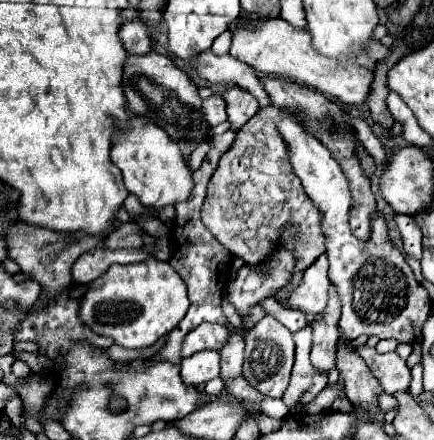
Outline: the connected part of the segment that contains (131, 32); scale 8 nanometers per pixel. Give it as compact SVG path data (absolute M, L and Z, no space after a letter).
M142 19L126 21L120 29L120 39L130 55L146 55L148 51L152 51L152 39Z

